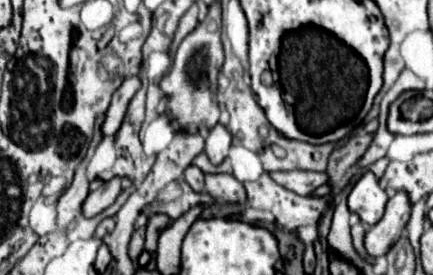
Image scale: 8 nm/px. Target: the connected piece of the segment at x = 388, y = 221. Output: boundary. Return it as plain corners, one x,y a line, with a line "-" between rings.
396,191
396,195
388,199
384,217
366,233
366,251
372,257
386,255
388,249
400,239
402,229
406,227
410,217
410,207
412,203
408,199
408,193
404,191

